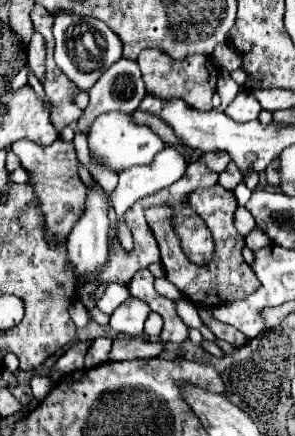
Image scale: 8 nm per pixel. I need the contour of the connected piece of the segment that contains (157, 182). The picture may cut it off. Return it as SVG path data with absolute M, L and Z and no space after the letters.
M168 146L160 154L156 154L150 166L132 166L120 172L118 186L112 190L112 206L118 216L122 216L132 204L144 196L150 196L184 176L188 162L184 156Z

